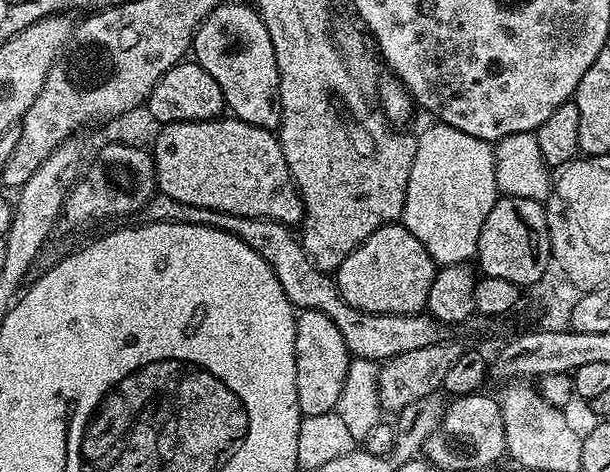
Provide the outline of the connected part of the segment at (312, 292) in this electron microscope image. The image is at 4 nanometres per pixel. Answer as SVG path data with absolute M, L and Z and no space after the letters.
M157 195L148 202L147 213L149 222L178 221L189 225L208 225L212 229L221 229L242 239L242 243L246 243L258 255L262 255L262 259L266 259L266 263L282 283L282 291L286 291L286 299L293 307L297 310L322 311L326 319L334 322L334 327L342 331L342 339L346 339L346 347L353 358L383 363L406 351L418 351L418 347L430 347L445 340L445 326L427 312L367 313L346 303L335 280L308 258L301 238L297 234L295 237L292 234L295 232L281 221L271 221L265 217L230 215L214 211L210 207L194 207L178 203L178 199L170 199L163 195Z

